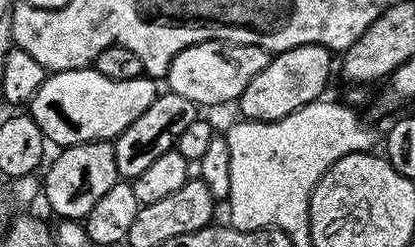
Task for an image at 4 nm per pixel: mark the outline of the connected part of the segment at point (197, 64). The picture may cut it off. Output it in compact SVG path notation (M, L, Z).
M232 42L193 44L173 56L173 64L169 64L165 79L166 89L177 96L185 96L185 100L193 100L199 108L219 106L222 102L234 103L241 92L249 88L249 80L253 80L253 76L257 76L257 72L261 72L268 61L268 51L259 46Z

